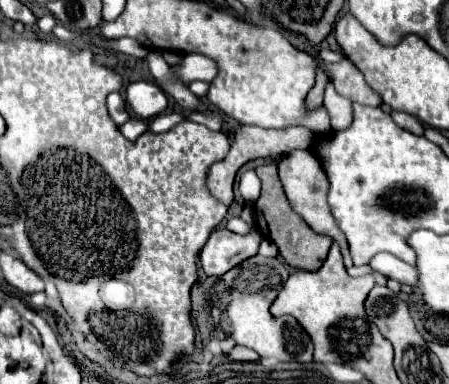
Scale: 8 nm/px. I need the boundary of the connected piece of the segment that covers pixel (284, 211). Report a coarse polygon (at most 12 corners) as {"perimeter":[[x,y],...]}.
{"perimeter":[[263,164],[257,228],[299,270],[319,270],[331,240],[291,208],[277,164]]}

